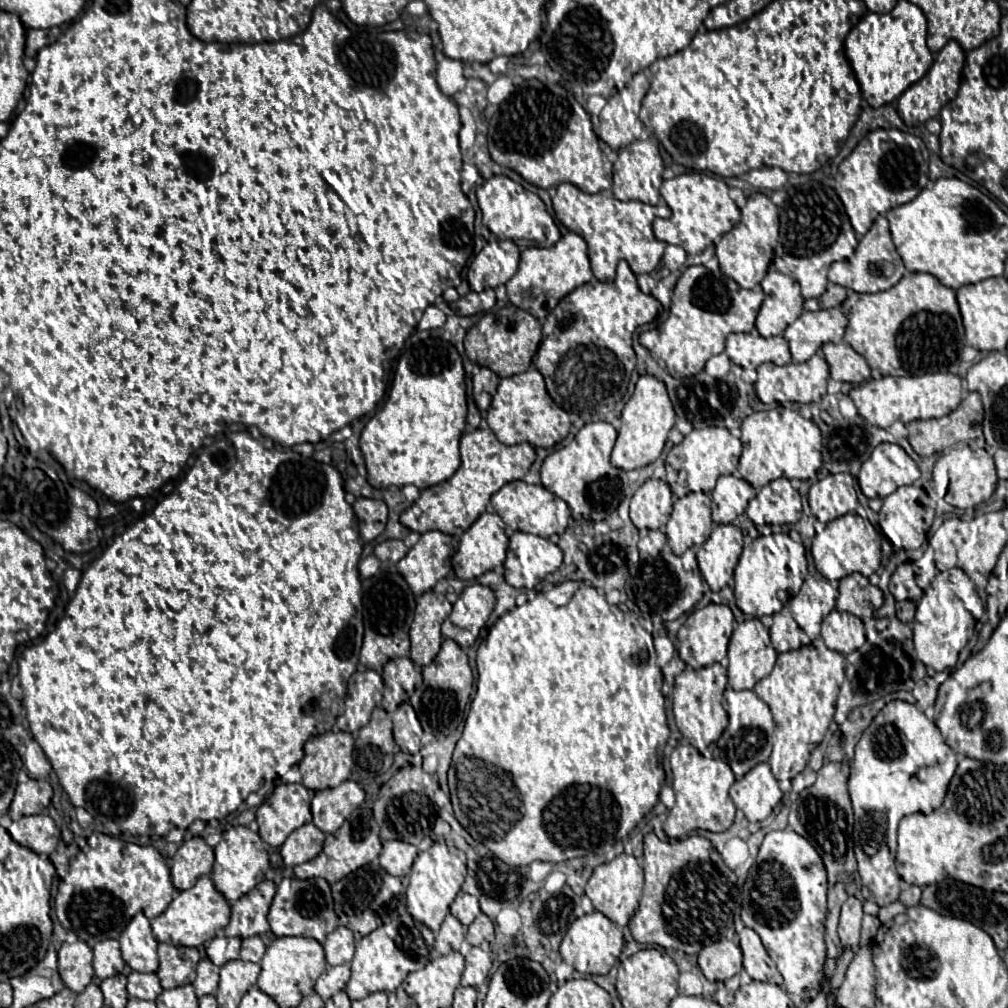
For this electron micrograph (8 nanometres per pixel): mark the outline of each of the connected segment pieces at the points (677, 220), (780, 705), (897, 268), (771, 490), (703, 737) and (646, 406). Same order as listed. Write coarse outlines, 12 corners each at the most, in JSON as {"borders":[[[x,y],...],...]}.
{"borders":[[[692,171],[663,181],[673,215],[659,241],[689,255],[741,217],[725,181]],[[817,637],[753,691],[775,719],[767,763],[805,769],[833,721],[845,657]],[[881,215],[829,279],[857,293],[891,289],[905,265]],[[781,477],[753,497],[745,513],[756,525],[801,517],[801,495]],[[688,666],[675,679],[677,729],[709,757],[729,717],[727,668]],[[641,375],[621,411],[611,465],[661,455],[675,411],[663,381]]]}

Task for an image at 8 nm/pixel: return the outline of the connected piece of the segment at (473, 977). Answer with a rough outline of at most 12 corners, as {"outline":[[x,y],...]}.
{"outline":[[471,947],[463,987],[479,987],[491,969],[491,953]]}

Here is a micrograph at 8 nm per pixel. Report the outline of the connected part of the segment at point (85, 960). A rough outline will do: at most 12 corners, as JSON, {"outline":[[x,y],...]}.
{"outline":[[73,931],[58,950],[63,983],[81,993],[93,979],[93,951]]}

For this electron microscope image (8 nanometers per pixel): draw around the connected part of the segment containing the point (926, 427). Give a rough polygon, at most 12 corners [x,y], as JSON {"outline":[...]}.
{"outline":[[969,393],[941,419],[911,421],[915,453],[933,453],[978,439],[985,446],[983,405]]}

